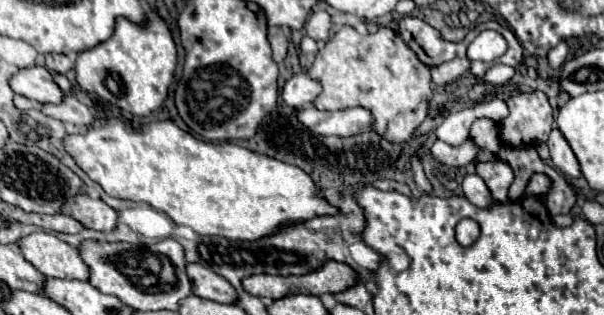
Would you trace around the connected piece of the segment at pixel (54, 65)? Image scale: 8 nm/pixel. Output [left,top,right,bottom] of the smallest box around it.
[45,55,73,75]

